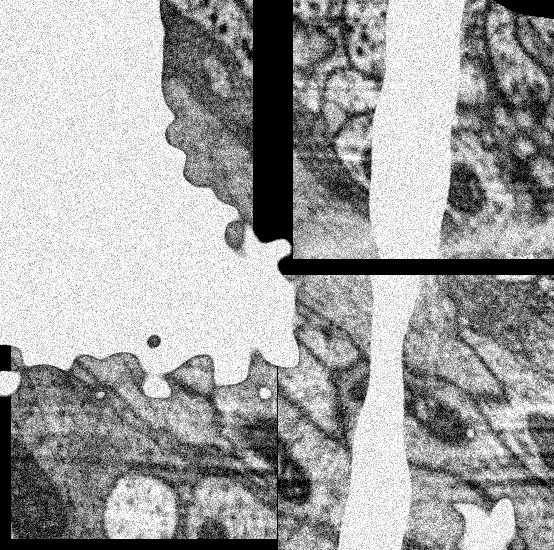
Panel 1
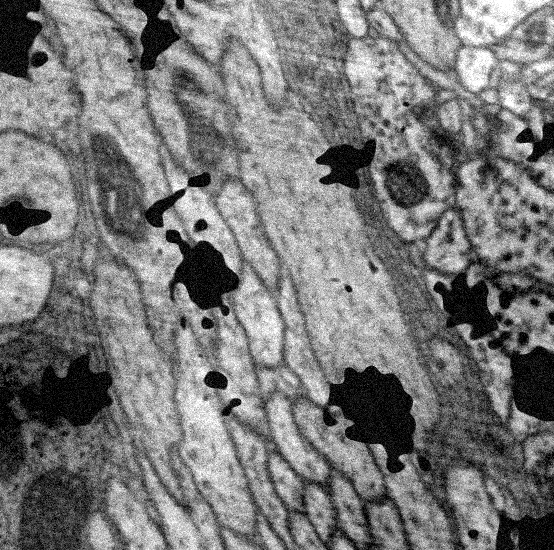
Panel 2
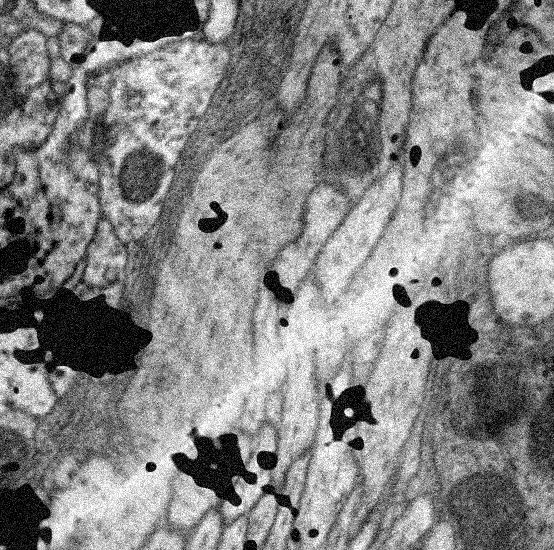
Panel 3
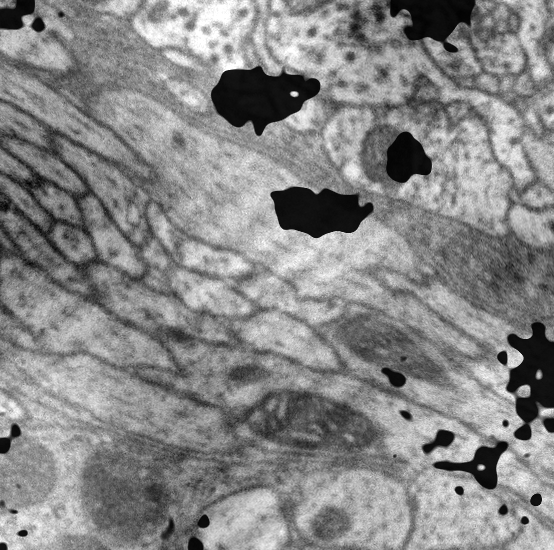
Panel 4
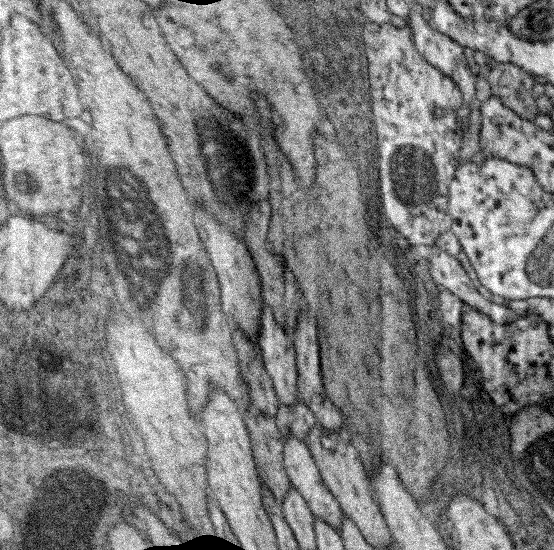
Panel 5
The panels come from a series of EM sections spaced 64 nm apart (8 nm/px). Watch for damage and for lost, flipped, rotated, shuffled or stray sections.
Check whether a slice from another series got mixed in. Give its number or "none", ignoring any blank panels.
none

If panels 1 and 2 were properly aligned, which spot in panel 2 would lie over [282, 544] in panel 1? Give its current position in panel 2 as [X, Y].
[44, 134]

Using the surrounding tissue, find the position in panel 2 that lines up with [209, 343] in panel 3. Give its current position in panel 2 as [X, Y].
[355, 342]

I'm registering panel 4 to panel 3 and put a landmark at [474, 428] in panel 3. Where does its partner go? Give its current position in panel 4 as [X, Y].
[99, 475]

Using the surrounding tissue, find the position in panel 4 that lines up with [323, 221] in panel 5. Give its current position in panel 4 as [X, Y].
[333, 248]

